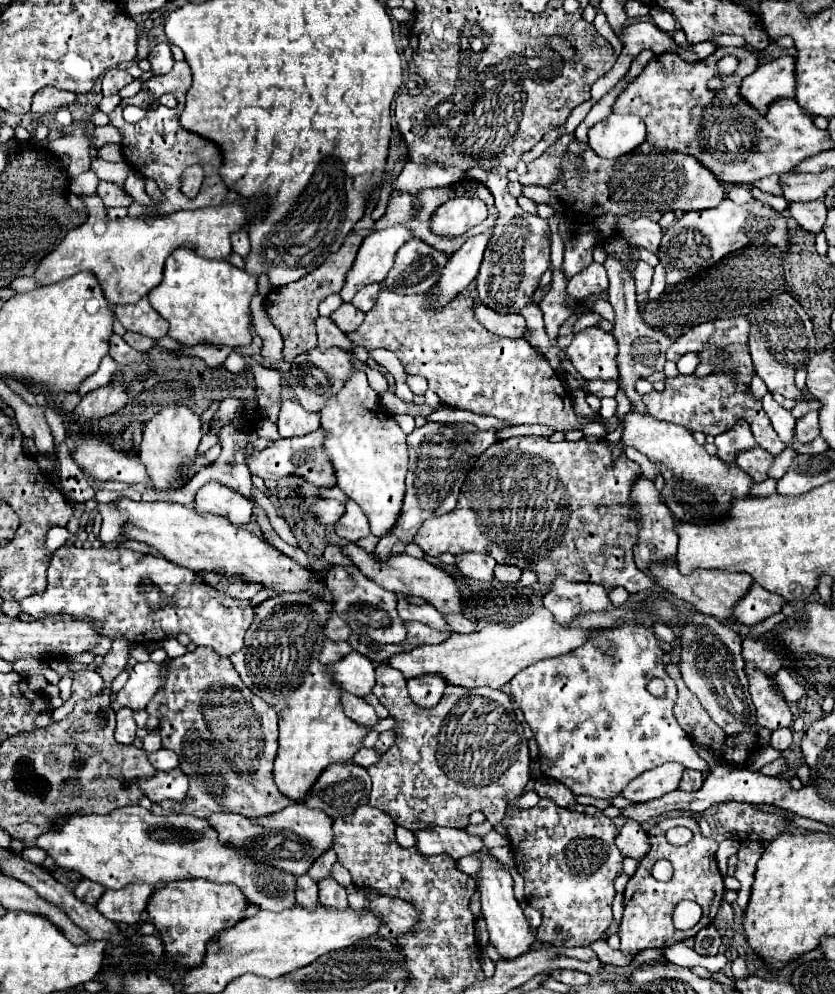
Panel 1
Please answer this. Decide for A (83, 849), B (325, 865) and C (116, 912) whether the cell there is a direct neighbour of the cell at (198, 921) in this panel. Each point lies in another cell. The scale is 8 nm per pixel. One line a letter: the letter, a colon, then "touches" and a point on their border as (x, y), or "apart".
A: touches (208, 880)
B: apart
C: touches (148, 898)

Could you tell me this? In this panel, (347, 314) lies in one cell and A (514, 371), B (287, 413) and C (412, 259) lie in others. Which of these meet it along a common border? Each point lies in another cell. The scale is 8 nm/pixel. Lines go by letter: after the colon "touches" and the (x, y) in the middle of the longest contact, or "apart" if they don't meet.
A: touches (358, 326)
B: apart
C: apart

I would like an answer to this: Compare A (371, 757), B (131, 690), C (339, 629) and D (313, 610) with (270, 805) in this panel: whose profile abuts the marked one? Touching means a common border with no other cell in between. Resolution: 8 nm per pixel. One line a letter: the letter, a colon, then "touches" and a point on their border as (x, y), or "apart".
A: apart
B: touches (160, 687)
C: apart
D: touches (278, 726)

